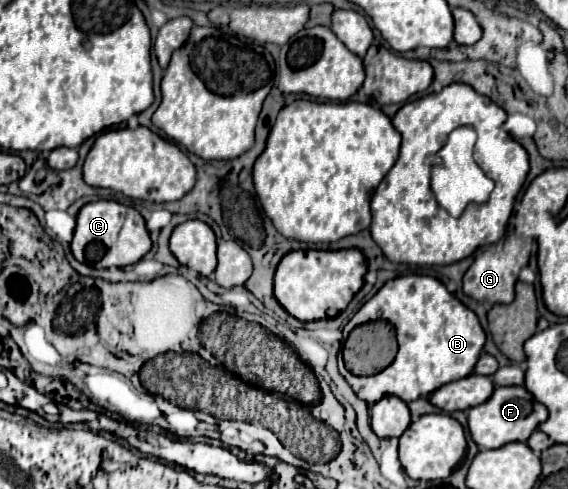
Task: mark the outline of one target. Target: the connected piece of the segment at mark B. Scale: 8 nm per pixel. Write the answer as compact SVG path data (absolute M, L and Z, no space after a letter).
M414 274L388 280L345 325L343 336L348 337L354 328L376 318L384 318L396 326L398 354L392 366L380 374L374 374L372 378L356 378L346 369L342 356L338 356L340 374L352 386L356 396L368 404L376 404L380 398L390 394L404 402L428 398L440 386L470 376L486 342L478 316L432 276Z

